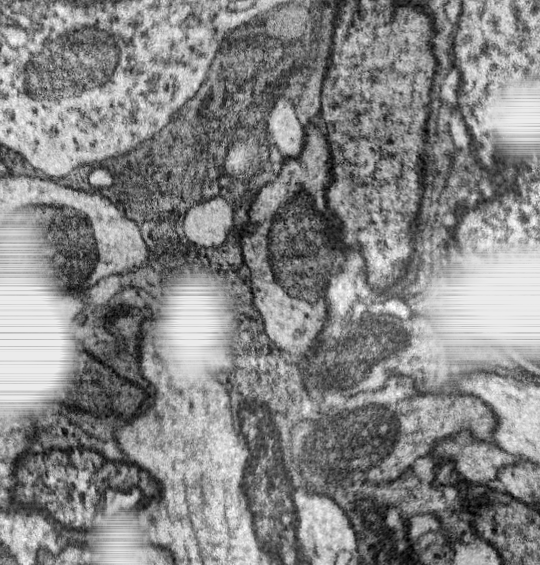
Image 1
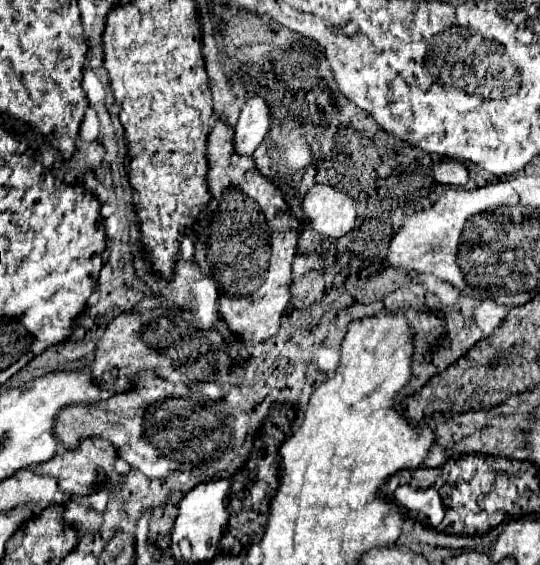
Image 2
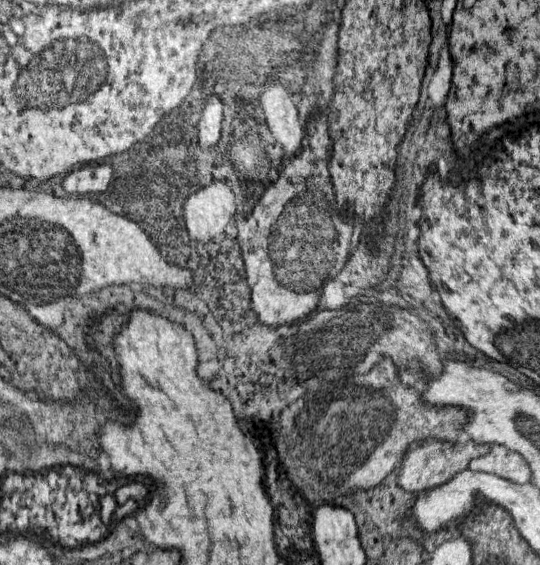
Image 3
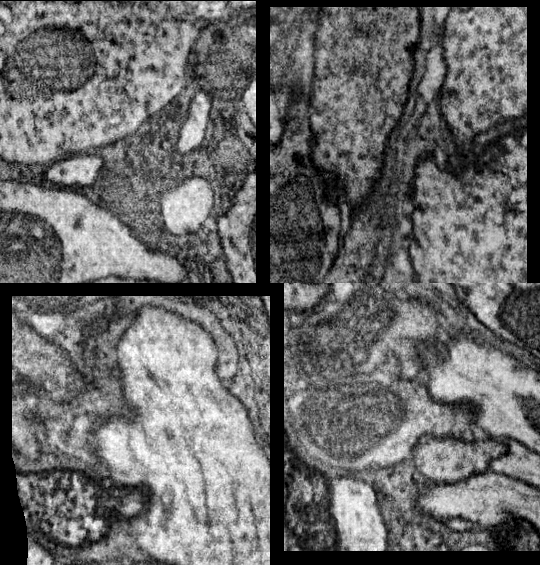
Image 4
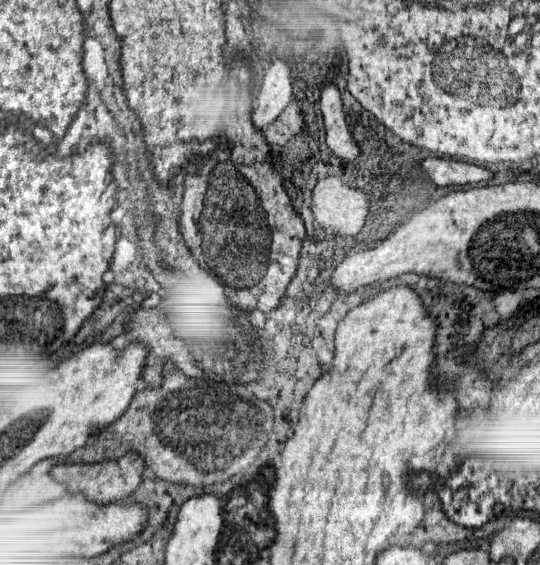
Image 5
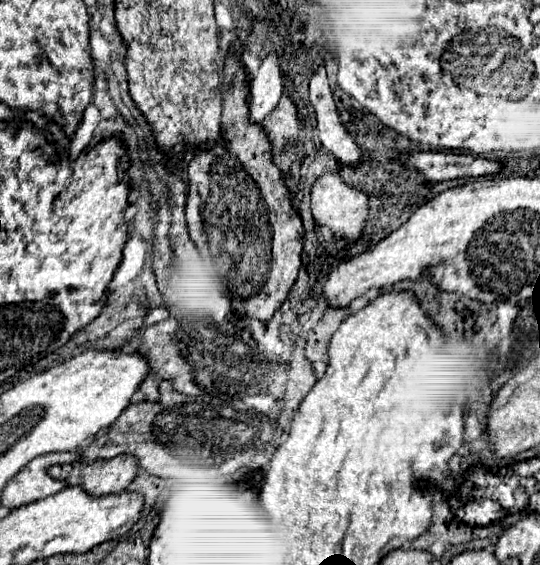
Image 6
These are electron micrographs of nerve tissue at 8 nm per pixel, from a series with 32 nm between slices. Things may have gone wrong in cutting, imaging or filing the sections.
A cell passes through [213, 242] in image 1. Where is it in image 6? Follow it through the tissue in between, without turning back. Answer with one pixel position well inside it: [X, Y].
[333, 207]

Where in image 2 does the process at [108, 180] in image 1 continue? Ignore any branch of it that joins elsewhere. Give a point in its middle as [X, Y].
[454, 174]

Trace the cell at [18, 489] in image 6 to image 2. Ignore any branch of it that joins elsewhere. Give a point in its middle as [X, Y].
[24, 489]

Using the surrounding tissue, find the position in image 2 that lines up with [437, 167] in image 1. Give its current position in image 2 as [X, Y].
[112, 162]

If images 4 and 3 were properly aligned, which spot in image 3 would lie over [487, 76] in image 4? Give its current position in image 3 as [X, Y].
[491, 71]

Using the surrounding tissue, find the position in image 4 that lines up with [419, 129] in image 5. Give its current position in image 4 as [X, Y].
[107, 125]

